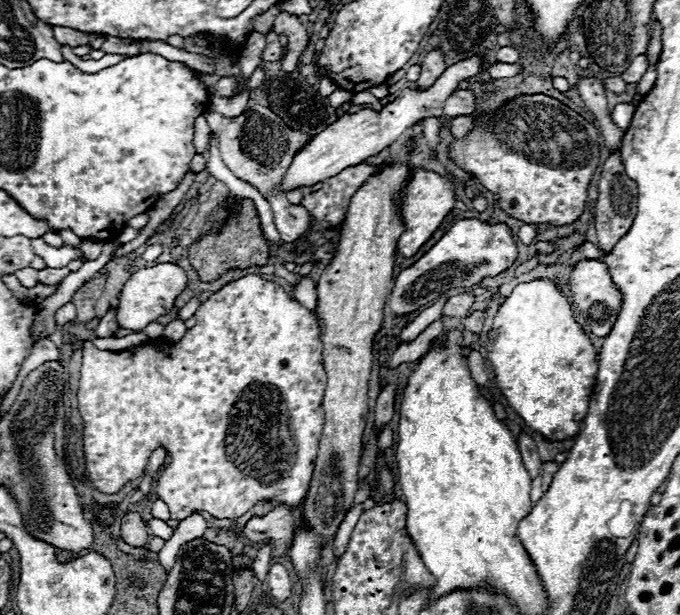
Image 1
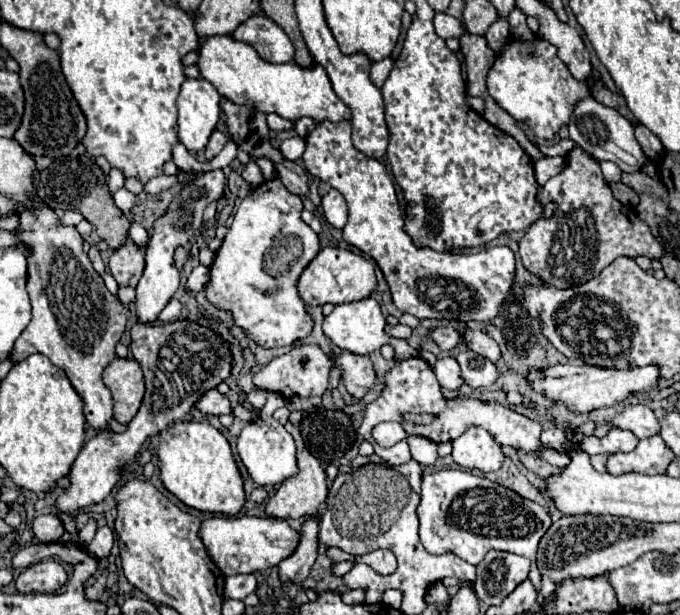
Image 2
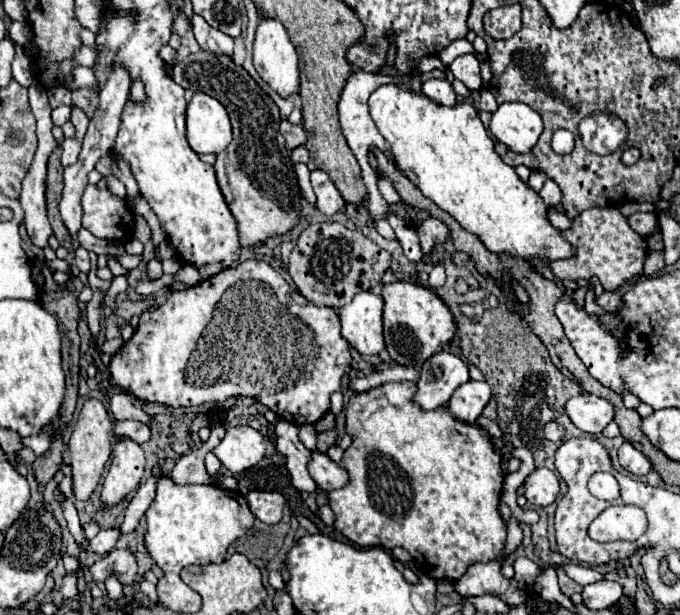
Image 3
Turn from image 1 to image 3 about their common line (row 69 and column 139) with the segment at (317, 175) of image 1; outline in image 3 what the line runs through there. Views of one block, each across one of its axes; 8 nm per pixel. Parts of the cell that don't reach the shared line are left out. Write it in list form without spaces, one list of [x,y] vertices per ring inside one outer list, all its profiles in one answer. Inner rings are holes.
[[[114,440],[112,454],[114,454],[112,466],[108,470],[108,476],[104,478],[100,494],[102,512],[120,504],[132,490],[136,490],[144,474],[144,454],[136,442]]]

